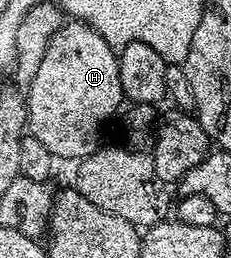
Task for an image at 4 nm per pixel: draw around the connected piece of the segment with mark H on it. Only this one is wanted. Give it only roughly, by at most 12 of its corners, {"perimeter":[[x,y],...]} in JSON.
{"perimeter":[[57,29],[25,92],[30,135],[60,161],[100,147],[124,103],[116,49]]}

